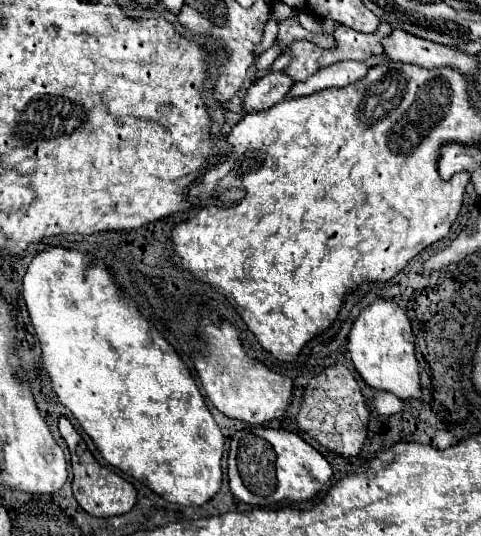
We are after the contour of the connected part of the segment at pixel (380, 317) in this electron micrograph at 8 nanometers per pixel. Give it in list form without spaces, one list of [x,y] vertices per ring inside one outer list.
[[[378,297],[368,307],[364,307],[350,329],[348,353],[356,371],[370,387],[390,391],[400,399],[420,399],[420,375],[418,361],[414,357],[414,335],[410,321],[398,303]]]

